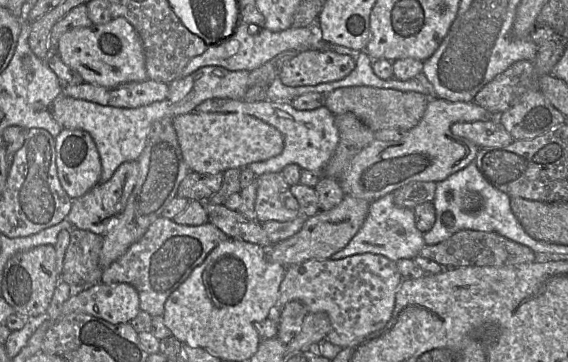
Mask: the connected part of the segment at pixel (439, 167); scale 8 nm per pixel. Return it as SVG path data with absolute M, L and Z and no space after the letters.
M431 97L420 122L408 130L402 139L374 139L351 160L346 171L338 179L344 195L373 202L412 181L438 182L447 178L469 165L479 150L479 147L469 140L452 134L450 126L456 122L491 118L495 116L474 101L452 102Z

